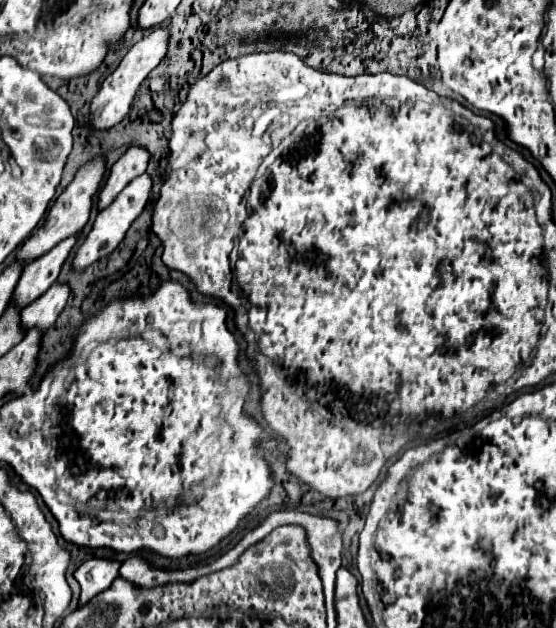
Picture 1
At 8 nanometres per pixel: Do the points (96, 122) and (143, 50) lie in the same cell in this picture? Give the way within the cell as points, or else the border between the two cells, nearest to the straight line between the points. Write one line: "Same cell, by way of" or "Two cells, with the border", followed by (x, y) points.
Same cell, by way of (102, 122), (132, 62)

